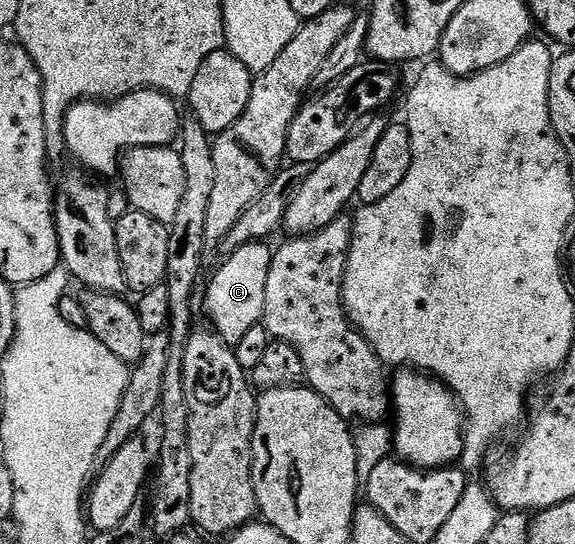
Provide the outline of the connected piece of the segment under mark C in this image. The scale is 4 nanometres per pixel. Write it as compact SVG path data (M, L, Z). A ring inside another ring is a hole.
M262 240L245 243L245 247L237 247L226 254L223 266L211 277L211 282L207 285L207 317L210 328L214 329L228 345L234 347L236 343L254 325L260 324L265 311L265 283L269 283L269 267L271 266L272 246Z

